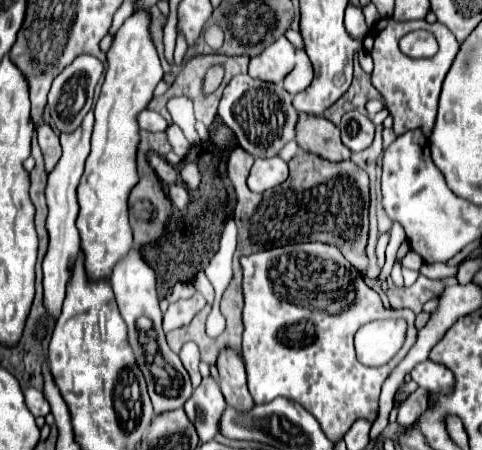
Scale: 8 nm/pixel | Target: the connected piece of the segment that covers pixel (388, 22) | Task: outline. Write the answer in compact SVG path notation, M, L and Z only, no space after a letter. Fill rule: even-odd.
M383 18L367 32L367 36L363 40L363 48L367 50L367 54L371 54L371 58L375 62L373 86L383 96L385 108L389 110L389 116L393 118L393 132L397 136L401 136L407 130L421 128L425 132L425 136L429 138L433 124L435 124L435 116L437 116L441 84L445 78L445 72L449 70L449 64L453 62L453 56L457 54L457 48L459 48L459 42L455 40L455 36L441 22L435 22L435 24L427 24L425 20L397 22L393 18ZM419 28L429 30L437 38L439 52L433 58L417 58L417 60L409 58L409 56L401 56L399 40L407 32L419 30Z

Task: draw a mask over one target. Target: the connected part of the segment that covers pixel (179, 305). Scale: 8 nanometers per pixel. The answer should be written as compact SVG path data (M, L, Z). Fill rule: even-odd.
M193 294L187 300L177 300L169 304L169 310L163 314L163 330L171 332L175 328L187 326L203 306L205 306L205 300L201 294Z

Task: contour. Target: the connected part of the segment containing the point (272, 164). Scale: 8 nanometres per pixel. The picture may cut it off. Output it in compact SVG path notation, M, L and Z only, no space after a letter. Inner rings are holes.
M277 156L275 158L257 158L251 168L247 186L253 192L265 192L267 188L279 186L285 180L287 172L289 172L287 162Z

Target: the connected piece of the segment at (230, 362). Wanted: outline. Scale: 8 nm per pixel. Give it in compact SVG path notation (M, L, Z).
M223 348L217 356L217 370L219 370L219 386L229 406L237 410L245 410L253 406L253 398L245 386L245 366L237 350Z

